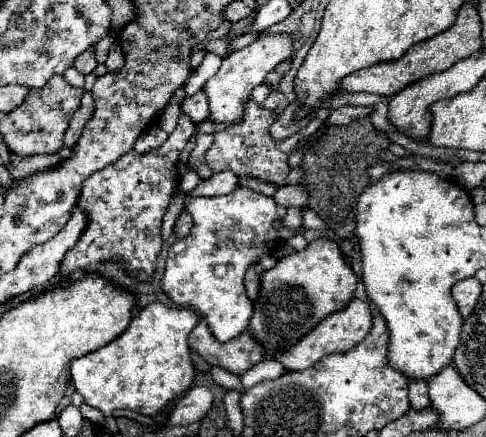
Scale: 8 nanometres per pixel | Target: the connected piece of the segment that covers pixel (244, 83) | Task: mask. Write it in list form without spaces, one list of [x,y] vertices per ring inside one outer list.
[[[277,33],[277,35],[263,35],[249,47],[231,53],[229,57],[223,59],[221,69],[205,83],[205,93],[209,97],[209,109],[211,109],[211,119],[217,123],[227,123],[233,125],[241,119],[243,115],[243,103],[249,101],[251,91],[261,85],[267,77],[269,71],[273,71],[279,63],[291,61],[295,55],[295,37],[291,33]]]

